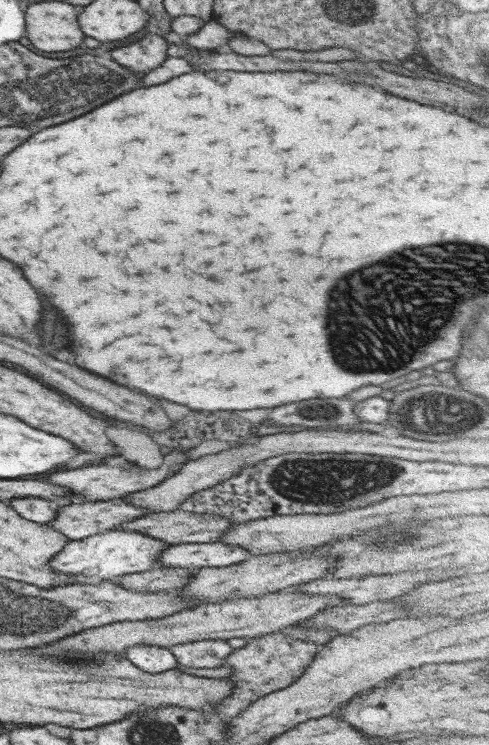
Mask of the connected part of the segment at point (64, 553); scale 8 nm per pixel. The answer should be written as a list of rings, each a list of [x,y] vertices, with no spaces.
[[[113,528],[79,540],[67,542],[67,544],[57,552],[56,556],[53,556],[53,559],[48,562],[48,565],[53,571],[65,575],[73,575],[73,578],[77,580],[81,578],[82,582],[95,584],[95,582],[114,580],[126,574],[148,571],[155,568],[157,565],[157,558],[159,558],[159,554],[165,550],[166,545],[168,544],[166,544],[165,541],[157,540],[135,531],[125,531]]]

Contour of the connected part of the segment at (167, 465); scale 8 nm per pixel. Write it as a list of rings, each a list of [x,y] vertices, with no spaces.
[[[171,451],[163,455],[162,458],[163,460],[159,467],[154,469],[137,468],[137,466],[133,466],[133,464],[129,464],[129,466],[125,466],[125,468],[121,468],[121,466],[115,466],[115,468],[107,468],[107,466],[87,466],[87,468],[77,468],[77,470],[55,472],[55,474],[51,474],[47,480],[69,488],[69,490],[77,496],[75,500],[91,500],[91,502],[108,501],[109,499],[121,498],[121,496],[131,494],[131,492],[137,492],[137,490],[147,490],[147,488],[159,484],[159,482],[167,478],[167,474],[171,472],[173,466],[179,466],[179,464],[185,464],[185,462],[189,461],[189,453],[187,453],[187,451]]]

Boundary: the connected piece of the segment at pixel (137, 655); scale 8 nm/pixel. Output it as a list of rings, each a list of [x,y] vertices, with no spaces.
[[[151,645],[125,647],[123,657],[138,670],[153,673],[177,668],[175,657],[170,649]]]

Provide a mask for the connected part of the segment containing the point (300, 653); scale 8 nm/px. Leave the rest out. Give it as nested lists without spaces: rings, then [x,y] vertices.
[[[281,631],[247,639],[243,647],[232,649],[221,664],[231,668],[227,680],[233,680],[233,690],[231,696],[227,696],[215,706],[217,714],[227,718],[238,716],[239,712],[253,701],[289,686],[305,672],[317,651],[315,643],[293,640],[291,636],[284,636]]]

